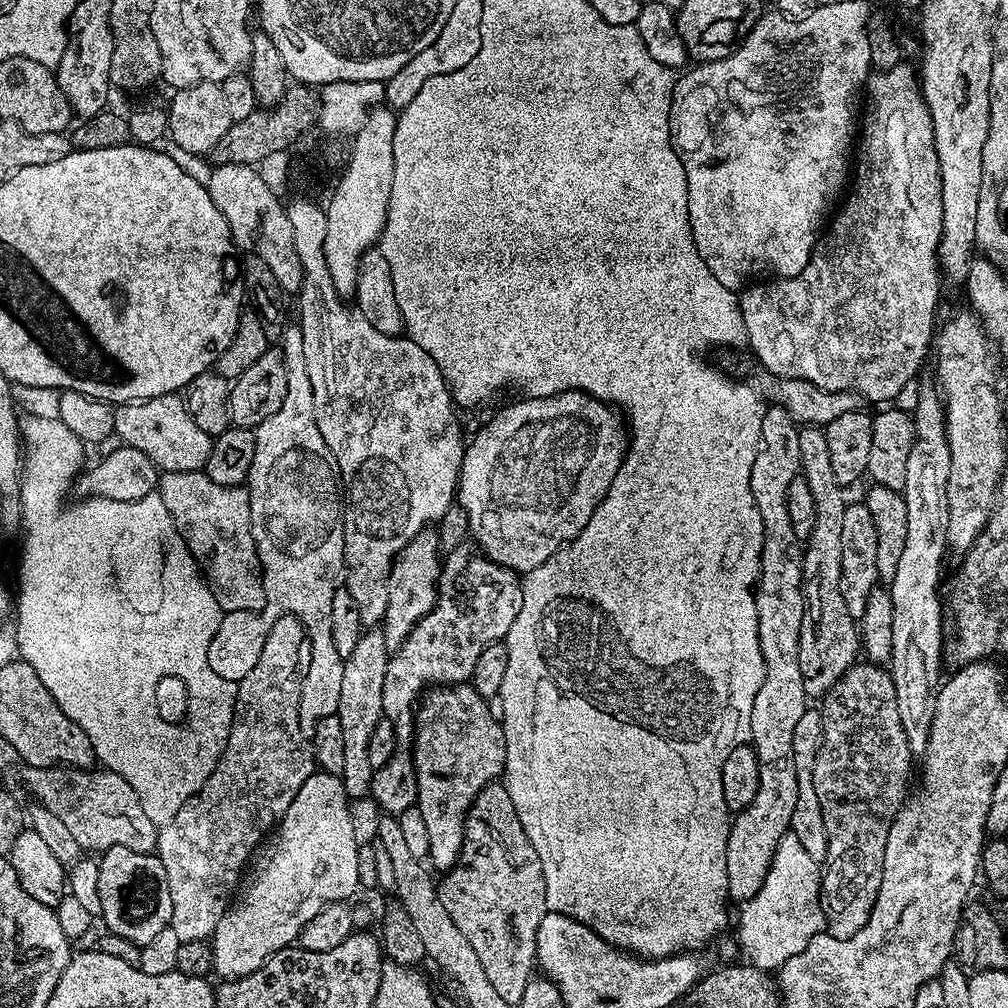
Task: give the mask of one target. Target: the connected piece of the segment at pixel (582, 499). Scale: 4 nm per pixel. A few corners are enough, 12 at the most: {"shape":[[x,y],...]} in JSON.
{"shape":[[520,398],[467,441],[481,552],[532,572],[628,451],[613,405]]}

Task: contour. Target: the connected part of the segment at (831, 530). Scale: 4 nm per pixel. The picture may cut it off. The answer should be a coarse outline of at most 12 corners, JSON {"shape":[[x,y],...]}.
{"shape":[[823,427],[800,428],[814,496],[798,638],[802,682],[823,698],[857,663],[840,589],[845,489]]}

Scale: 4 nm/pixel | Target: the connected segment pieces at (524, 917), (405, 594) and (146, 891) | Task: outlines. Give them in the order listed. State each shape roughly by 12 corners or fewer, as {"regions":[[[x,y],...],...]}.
{"regions":[[[503,784],[482,790],[439,901],[519,1005],[548,911]],[[429,526],[392,564],[385,646],[436,604],[442,555]],[[159,855],[98,860],[103,927],[143,946],[171,925]]]}

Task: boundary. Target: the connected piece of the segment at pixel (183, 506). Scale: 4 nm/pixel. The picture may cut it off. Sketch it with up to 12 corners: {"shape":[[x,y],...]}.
{"shape":[[165,472],[158,491],[190,544],[240,544],[243,487]]}

